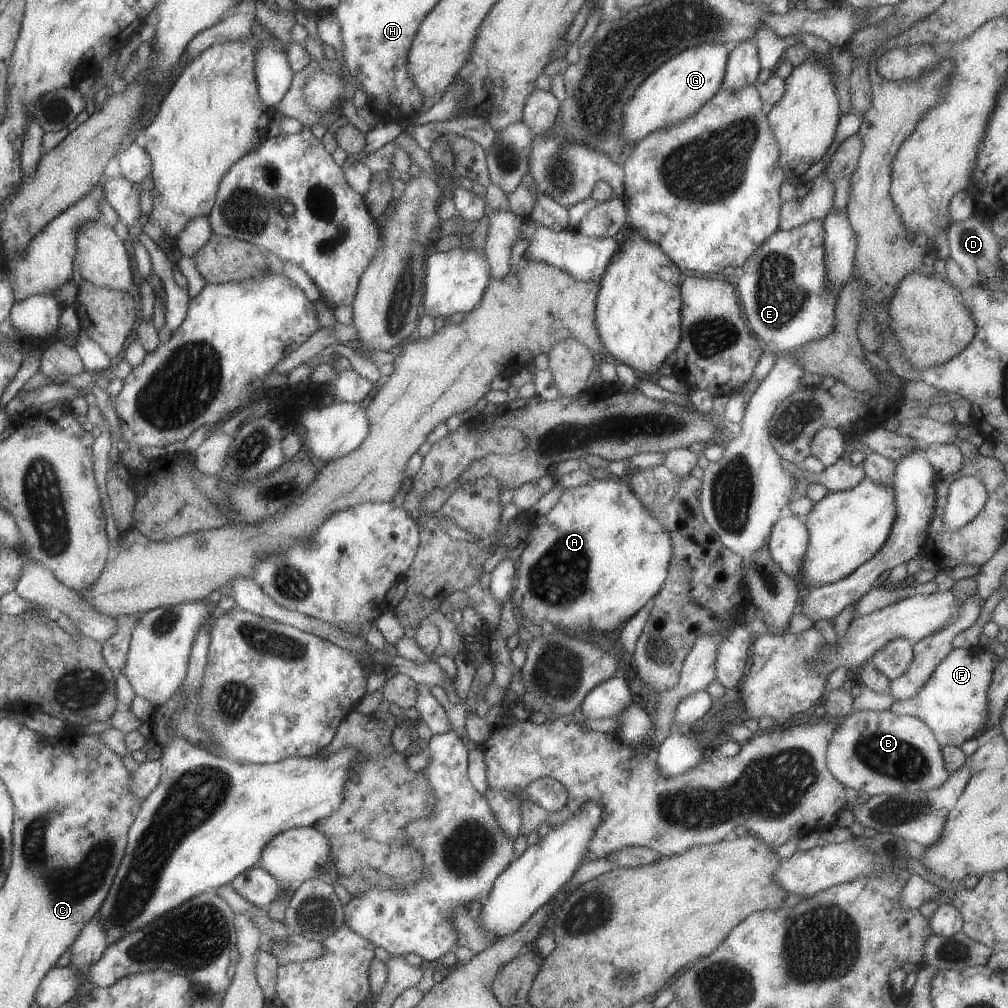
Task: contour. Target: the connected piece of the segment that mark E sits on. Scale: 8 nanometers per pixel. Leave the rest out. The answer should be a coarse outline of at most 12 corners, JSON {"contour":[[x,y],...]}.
{"contour":[[824,219],[779,228],[735,286],[777,353],[833,331]]}

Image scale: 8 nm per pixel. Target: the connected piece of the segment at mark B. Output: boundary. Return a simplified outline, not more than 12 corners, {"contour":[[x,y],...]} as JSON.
{"contour":[[853,711],[827,767],[869,797],[926,792],[951,772],[922,719]]}

